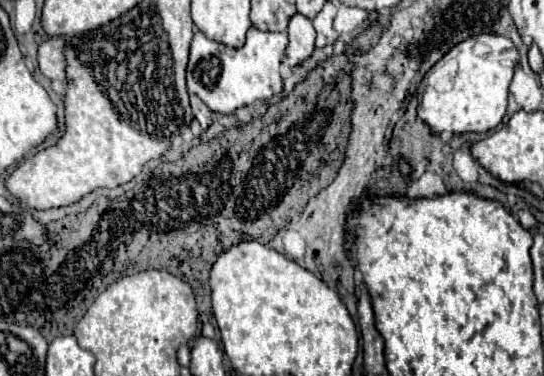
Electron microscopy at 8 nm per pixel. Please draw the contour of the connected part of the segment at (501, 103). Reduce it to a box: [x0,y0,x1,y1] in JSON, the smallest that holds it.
[417,34,519,136]

